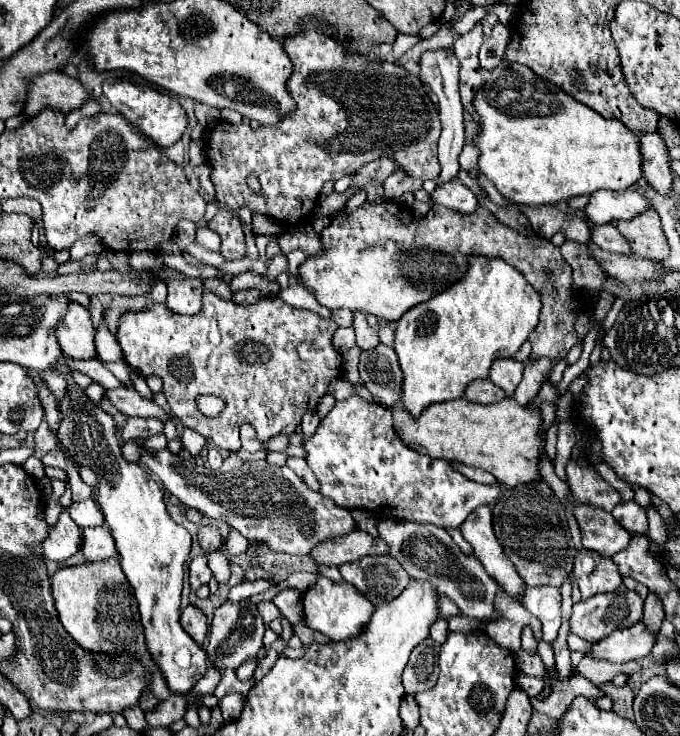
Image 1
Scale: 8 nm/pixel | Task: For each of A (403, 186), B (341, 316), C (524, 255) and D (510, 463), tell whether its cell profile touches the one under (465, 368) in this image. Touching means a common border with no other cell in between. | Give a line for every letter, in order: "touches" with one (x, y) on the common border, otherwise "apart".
A: apart
B: apart
C: touches (466, 273)
D: touches (427, 406)

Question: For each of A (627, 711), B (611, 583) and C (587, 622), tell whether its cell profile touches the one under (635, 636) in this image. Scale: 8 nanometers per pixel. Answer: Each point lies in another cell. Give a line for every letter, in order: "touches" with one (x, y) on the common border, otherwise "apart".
A: apart
B: apart
C: touches (615, 630)

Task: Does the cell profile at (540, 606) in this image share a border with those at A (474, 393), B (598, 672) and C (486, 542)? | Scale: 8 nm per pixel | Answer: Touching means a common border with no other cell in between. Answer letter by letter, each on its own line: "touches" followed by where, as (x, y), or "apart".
A: apart
B: apart
C: touches (523, 594)

